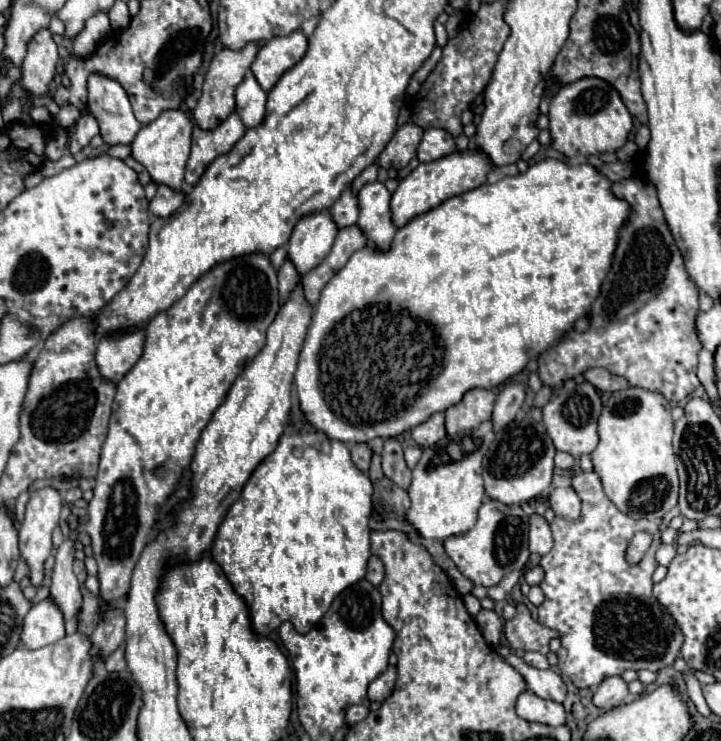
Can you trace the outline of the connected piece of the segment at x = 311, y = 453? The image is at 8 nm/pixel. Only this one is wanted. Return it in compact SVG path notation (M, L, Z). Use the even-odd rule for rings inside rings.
M283 433L277 449L253 471L241 497L227 511L211 547L213 559L223 567L235 593L249 605L257 635L271 635L283 621L291 621L297 633L307 633L345 587L365 577L371 557L371 495L373 483L351 461L345 443L329 439L325 433Z

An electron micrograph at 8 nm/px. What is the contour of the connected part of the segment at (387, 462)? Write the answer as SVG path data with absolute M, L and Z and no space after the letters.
M385 439L383 447L383 473L399 487L409 489L411 485L411 469L403 459L403 447L397 439Z

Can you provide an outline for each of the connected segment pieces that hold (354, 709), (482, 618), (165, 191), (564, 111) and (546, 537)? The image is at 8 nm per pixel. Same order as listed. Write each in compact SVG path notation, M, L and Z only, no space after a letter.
M351 705L351 707L347 707L347 713L345 713L347 725L355 725L357 721L365 719L367 713L369 713L369 709L365 705Z
M481 611L477 617L475 617L485 641L489 641L491 647L497 647L499 645L499 637L501 637L501 631L503 631L503 617L497 615L495 611Z
M159 185L157 189L157 195L155 199L149 203L149 209L153 215L159 215L159 217L169 217L173 215L185 201L185 189L183 191L177 191L169 185Z
M583 77L565 85L549 105L553 147L567 157L597 155L603 151L617 151L627 141L633 127L633 117L621 101L621 95L607 81L597 77Z
M531 515L531 529L529 529L529 551L535 555L545 555L553 547L549 523L541 515Z

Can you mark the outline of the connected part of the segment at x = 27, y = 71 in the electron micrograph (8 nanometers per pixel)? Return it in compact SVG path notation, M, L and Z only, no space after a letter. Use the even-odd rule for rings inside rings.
M47 27L39 29L29 41L29 49L21 65L23 67L21 85L31 95L45 95L49 83L53 81L57 59L59 55L57 45L53 41L53 33Z

